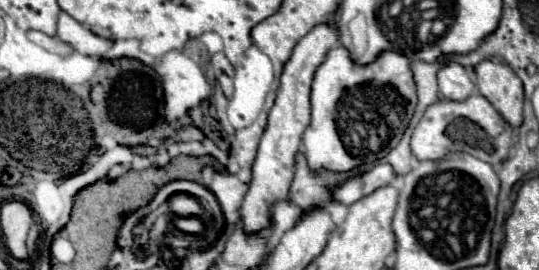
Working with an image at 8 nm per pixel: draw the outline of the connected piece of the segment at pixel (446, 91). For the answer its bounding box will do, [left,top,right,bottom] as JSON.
[438,64,474,102]

